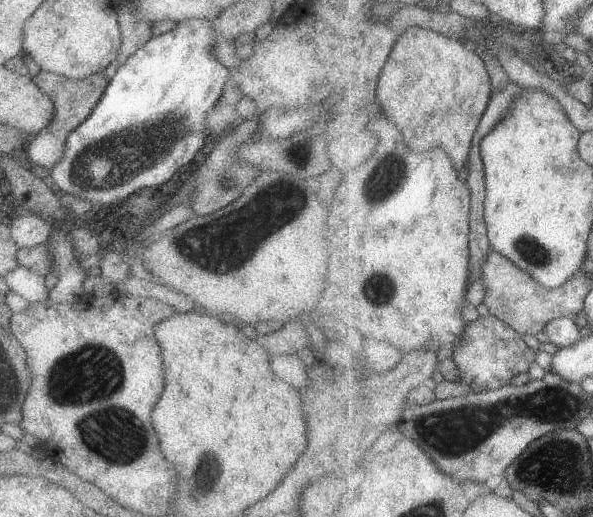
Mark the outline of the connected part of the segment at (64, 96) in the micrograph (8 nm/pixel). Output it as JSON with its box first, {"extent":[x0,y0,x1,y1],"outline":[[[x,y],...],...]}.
{"extent":[30,69,108,135],"outline":[[[34,69],[30,79],[36,84],[37,88],[40,88],[52,100],[52,104],[54,104],[54,116],[52,116],[52,122],[48,124],[47,129],[51,133],[59,135],[64,135],[70,130],[74,130],[80,122],[88,118],[90,112],[92,112],[92,108],[102,98],[108,82],[104,76],[104,70],[96,72],[94,76],[91,75],[85,80],[80,80],[68,79],[64,76],[57,76],[50,72]]]}

